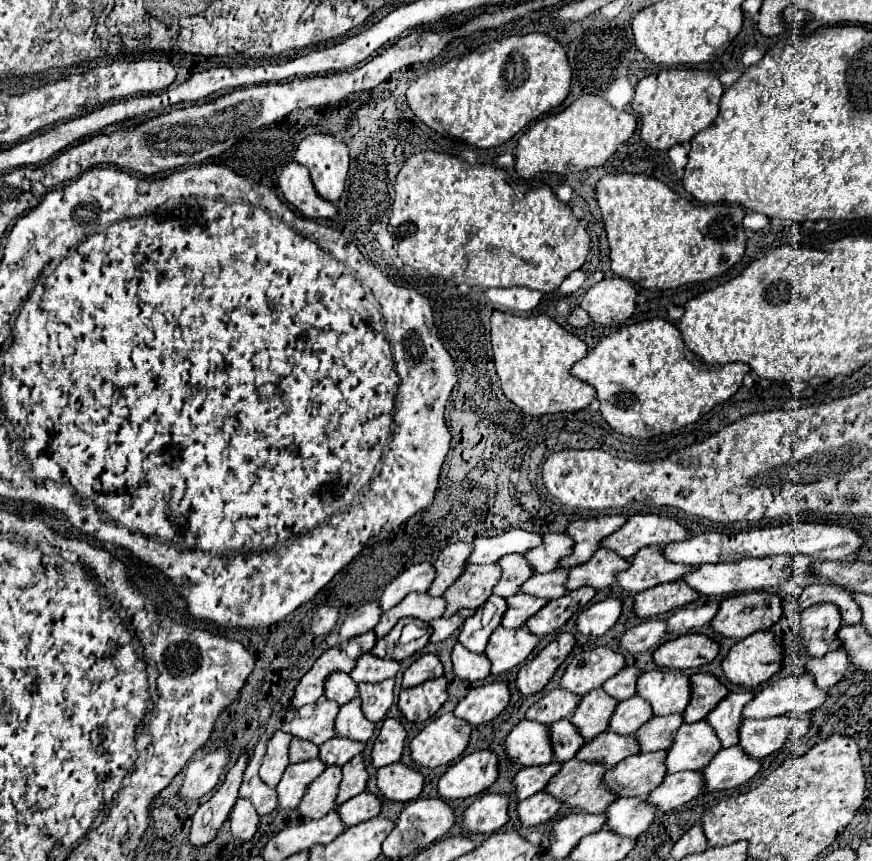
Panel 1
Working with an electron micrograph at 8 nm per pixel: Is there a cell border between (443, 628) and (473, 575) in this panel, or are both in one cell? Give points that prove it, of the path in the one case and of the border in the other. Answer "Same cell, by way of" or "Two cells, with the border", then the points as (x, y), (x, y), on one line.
Two cells, with the border (444, 616), (446, 618), (453, 617), (453, 615), (456, 615), (461, 609), (466, 608), (475, 610)

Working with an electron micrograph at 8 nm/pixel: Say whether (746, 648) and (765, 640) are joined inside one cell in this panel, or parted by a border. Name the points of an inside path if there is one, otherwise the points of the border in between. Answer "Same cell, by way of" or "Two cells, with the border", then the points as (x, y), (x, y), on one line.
Same cell, by way of (747, 652)

